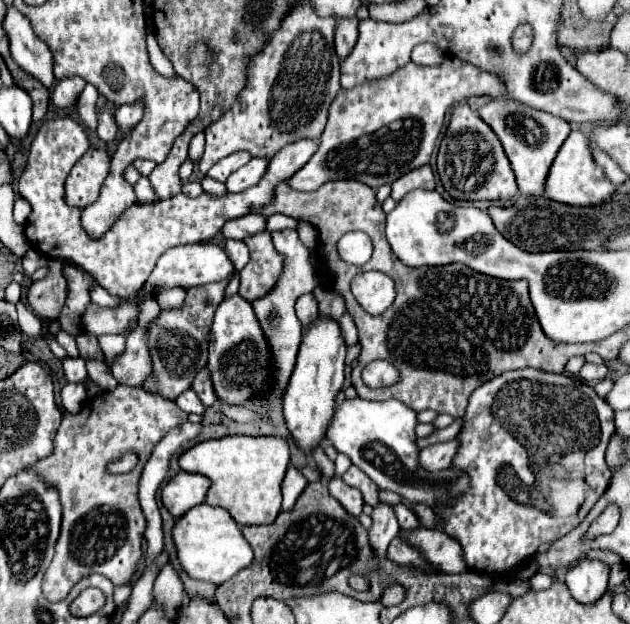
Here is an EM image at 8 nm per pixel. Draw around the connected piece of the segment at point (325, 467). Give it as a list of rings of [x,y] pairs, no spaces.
[[[320,446],[312,450],[312,456],[314,456],[314,462],[316,462],[318,470],[322,472],[324,480],[330,480],[334,476],[334,462],[324,454],[324,450]]]

